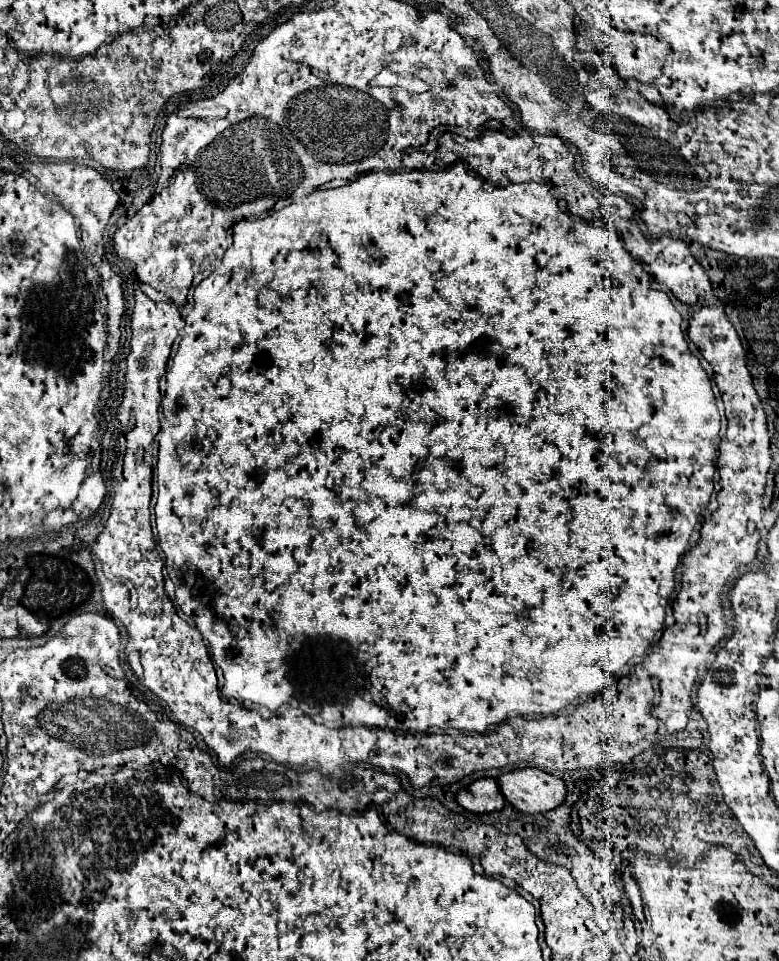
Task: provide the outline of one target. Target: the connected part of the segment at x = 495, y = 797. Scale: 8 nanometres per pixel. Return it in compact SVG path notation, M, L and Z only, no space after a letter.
M488 777L470 783L466 789L460 789L456 795L456 801L472 813L500 811L506 803L504 795L498 789L498 783Z

